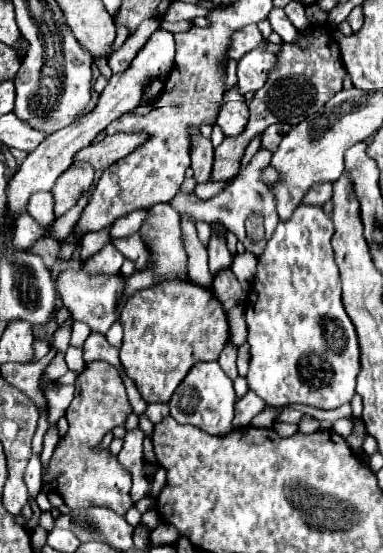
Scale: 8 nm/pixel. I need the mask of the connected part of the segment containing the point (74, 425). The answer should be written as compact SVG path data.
M106 361L88 363L76 379L76 393L66 411L70 429L58 441L54 455L48 463L48 469L42 475L42 483L52 485L70 509L86 509L98 505L108 507L118 515L124 515L132 507L130 471L126 471L118 463L116 455L100 447L102 437L116 425L122 425L130 413L132 407L128 403L126 389L118 375L118 369Z

